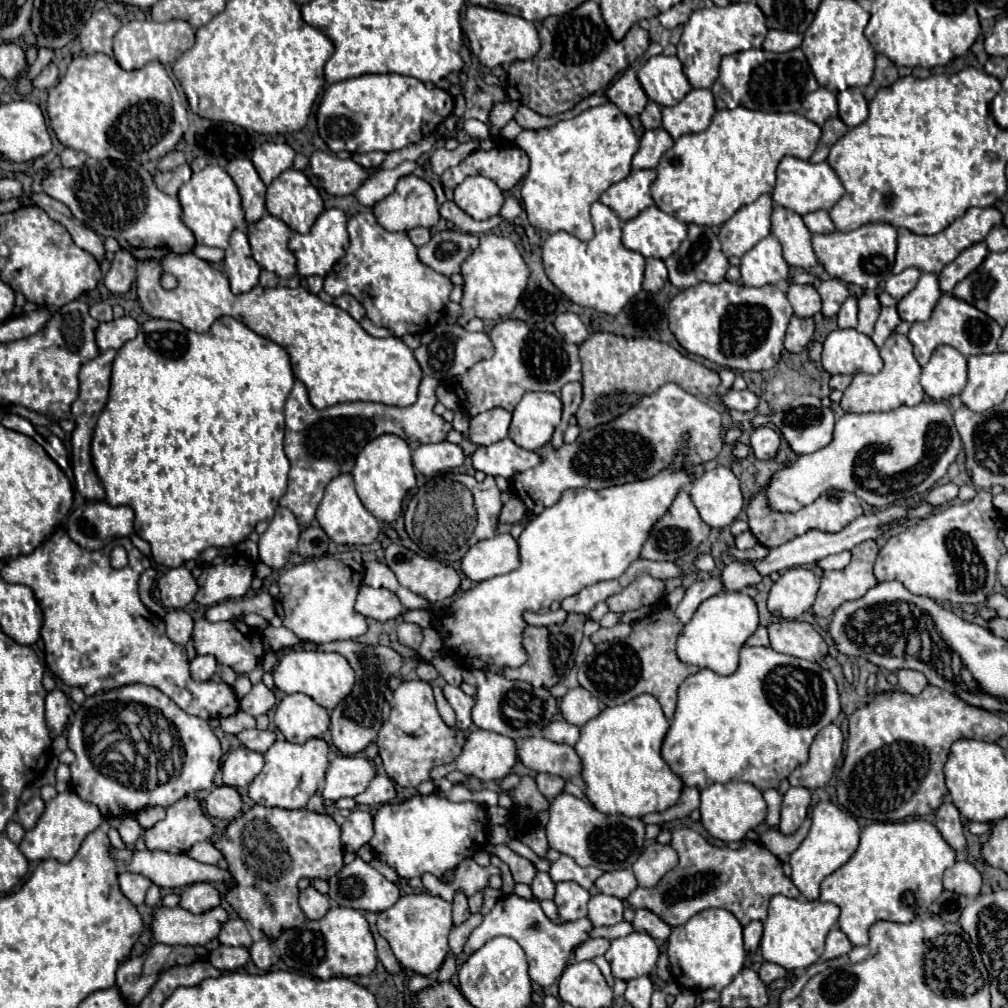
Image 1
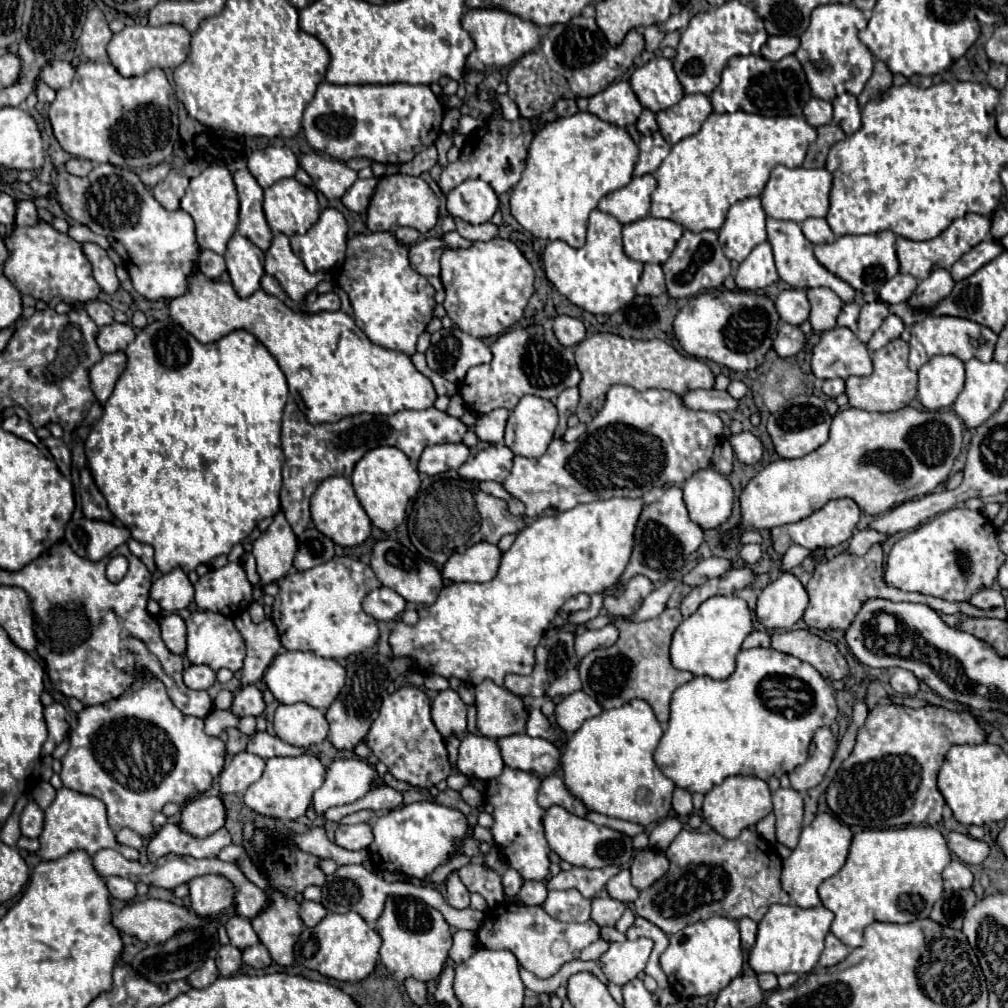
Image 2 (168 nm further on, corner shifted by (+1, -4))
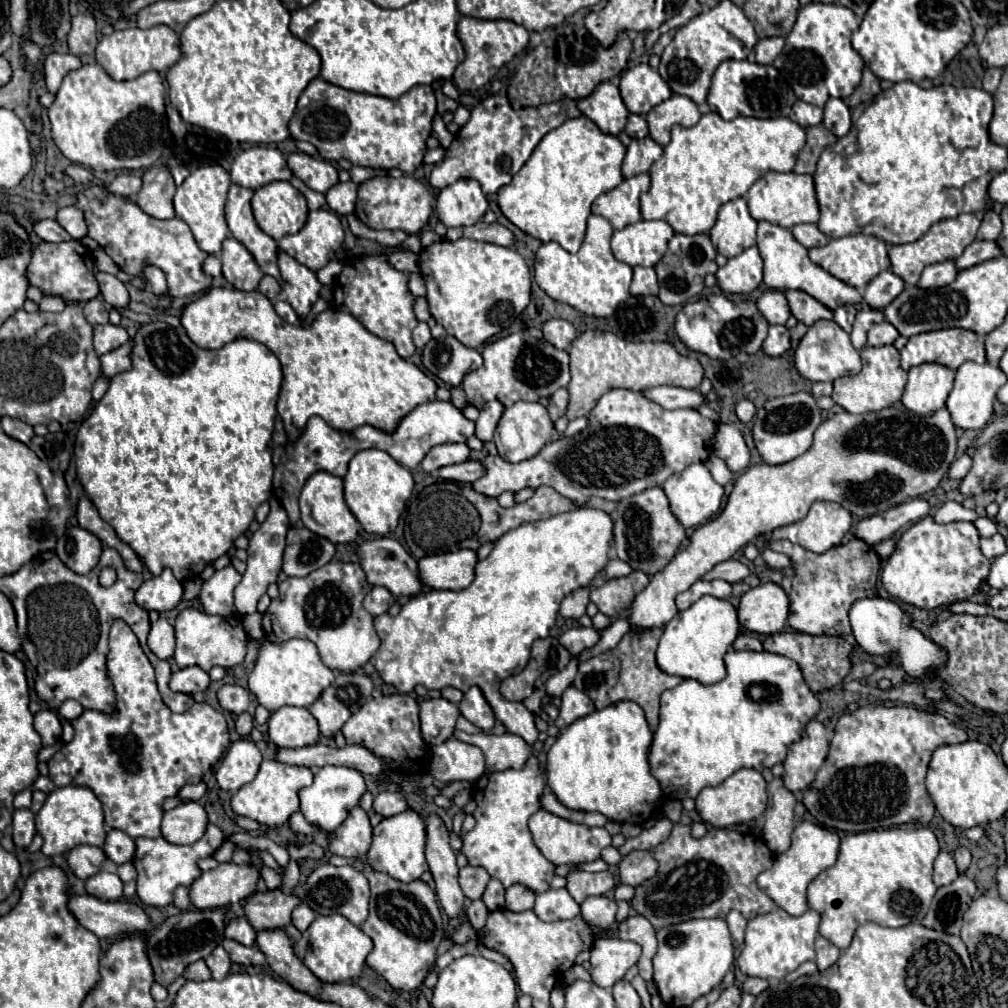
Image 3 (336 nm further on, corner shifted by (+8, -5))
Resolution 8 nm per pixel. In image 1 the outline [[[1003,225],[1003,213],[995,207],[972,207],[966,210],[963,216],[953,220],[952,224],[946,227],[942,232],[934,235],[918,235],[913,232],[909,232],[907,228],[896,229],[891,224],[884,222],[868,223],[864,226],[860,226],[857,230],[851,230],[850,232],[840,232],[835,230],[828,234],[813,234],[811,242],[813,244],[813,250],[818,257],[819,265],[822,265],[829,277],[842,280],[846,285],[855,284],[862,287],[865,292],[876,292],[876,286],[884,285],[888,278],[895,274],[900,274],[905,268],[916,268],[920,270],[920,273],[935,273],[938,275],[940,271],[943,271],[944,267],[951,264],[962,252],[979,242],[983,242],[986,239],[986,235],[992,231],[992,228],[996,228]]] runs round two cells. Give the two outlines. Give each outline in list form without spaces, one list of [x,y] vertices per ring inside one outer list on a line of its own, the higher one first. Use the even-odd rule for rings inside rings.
[[[972,207],[966,210],[963,216],[953,220],[952,224],[942,232],[934,235],[918,235],[909,232],[907,228],[897,229],[897,252],[892,273],[900,274],[905,268],[916,268],[920,273],[935,273],[938,275],[944,267],[951,264],[962,252],[986,239],[986,235],[1003,225],[1003,213],[995,207]]]
[[[884,222],[868,223],[857,230],[828,234],[813,234],[813,250],[829,277],[842,280],[846,285],[855,284],[865,292],[876,292],[876,286],[884,285],[893,275],[892,270],[897,252],[897,229]]]

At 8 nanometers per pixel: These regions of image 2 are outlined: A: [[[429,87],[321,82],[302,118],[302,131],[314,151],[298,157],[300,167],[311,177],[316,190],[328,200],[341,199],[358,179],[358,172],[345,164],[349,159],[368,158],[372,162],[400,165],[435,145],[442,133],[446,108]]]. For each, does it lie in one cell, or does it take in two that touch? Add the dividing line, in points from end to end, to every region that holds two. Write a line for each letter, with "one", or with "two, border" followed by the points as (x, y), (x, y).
A: two, border (314, 151), (317, 150), (344, 163)

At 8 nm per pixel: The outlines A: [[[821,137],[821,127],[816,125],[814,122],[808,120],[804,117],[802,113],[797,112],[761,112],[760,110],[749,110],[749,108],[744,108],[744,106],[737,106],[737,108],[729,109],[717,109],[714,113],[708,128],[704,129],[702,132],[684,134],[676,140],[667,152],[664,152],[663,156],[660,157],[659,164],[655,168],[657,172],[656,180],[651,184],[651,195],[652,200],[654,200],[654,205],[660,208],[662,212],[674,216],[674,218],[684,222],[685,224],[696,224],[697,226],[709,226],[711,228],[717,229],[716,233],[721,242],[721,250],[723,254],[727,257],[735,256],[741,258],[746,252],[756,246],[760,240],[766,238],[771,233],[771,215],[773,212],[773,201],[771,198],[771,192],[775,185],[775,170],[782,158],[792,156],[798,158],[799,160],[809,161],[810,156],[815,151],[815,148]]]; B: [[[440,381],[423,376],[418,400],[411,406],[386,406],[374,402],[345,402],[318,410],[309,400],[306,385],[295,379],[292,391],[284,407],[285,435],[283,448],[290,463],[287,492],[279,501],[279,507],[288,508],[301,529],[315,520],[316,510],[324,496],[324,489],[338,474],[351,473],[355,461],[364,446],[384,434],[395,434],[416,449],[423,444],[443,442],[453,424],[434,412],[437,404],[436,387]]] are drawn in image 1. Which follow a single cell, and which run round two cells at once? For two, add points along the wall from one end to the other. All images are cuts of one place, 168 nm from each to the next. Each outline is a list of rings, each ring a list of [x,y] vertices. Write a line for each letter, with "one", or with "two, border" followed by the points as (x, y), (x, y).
A: two, border (770, 194), (762, 193), (754, 201), (742, 205), (716, 228)
B: one

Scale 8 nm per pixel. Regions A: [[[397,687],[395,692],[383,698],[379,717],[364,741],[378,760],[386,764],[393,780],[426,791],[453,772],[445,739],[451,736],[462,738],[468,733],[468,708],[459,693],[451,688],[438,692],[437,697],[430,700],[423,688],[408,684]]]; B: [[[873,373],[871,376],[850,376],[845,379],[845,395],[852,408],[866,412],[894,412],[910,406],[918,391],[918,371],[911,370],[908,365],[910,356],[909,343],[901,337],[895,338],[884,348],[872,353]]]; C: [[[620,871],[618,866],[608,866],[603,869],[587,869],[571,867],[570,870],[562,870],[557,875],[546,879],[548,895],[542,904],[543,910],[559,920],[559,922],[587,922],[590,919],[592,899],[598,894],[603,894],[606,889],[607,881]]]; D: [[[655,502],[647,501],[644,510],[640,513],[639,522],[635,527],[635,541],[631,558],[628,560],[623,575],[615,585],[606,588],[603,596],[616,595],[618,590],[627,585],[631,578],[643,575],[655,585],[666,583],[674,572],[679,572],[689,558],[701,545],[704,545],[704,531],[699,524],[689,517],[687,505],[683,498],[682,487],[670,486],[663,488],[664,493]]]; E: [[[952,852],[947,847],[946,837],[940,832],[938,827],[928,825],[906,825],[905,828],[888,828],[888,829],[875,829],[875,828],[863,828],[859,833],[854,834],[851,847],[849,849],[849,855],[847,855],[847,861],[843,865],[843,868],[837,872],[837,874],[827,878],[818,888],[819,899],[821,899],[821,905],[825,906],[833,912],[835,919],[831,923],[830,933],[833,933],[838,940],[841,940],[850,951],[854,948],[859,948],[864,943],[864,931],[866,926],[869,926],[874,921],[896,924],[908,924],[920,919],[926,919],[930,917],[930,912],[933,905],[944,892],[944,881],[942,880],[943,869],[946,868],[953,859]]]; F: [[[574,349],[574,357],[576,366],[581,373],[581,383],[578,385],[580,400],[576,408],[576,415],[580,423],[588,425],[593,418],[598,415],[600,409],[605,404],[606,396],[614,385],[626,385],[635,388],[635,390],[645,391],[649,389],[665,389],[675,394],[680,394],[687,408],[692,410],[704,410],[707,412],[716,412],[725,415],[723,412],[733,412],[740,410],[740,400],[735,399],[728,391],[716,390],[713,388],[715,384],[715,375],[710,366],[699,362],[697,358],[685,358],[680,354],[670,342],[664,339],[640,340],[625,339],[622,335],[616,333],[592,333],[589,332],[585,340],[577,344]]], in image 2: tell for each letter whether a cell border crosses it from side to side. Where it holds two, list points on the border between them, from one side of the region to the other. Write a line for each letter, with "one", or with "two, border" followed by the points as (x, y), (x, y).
A: two, border (432, 700), (430, 702), (430, 716), (434, 726), (444, 739)
B: one
C: two, border (548, 889), (573, 887), (582, 895), (591, 899)
D: one
E: one
F: two, border (712, 388), (692, 389), (681, 395)

